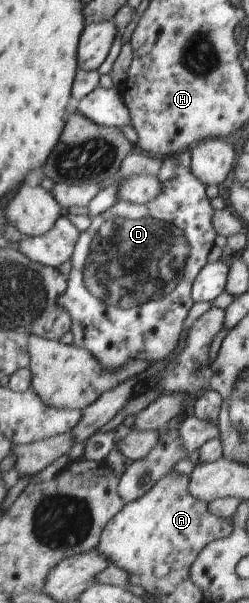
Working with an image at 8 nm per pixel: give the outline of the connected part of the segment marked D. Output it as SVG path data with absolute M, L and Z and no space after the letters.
M170 155L162 158L163 164L159 178L165 184L169 183L169 190L164 190L158 198L155 198L147 205L137 205L136 203L119 199L106 212L91 218L91 226L80 234L75 251L70 259L73 268L71 268L68 280L68 290L64 293L61 302L72 321L70 329L74 337L72 345L91 352L93 358L97 358L97 362L101 362L101 366L105 370L119 370L121 366L125 366L127 362L132 360L145 360L145 362L149 361L152 364L169 358L169 355L178 346L184 322L194 305L194 301L191 299L193 282L199 272L208 264L207 258L215 245L217 235L212 226L212 217L215 210L213 210L210 199L207 197L206 186L195 179L195 176L185 164L181 166L177 157L177 155Z

